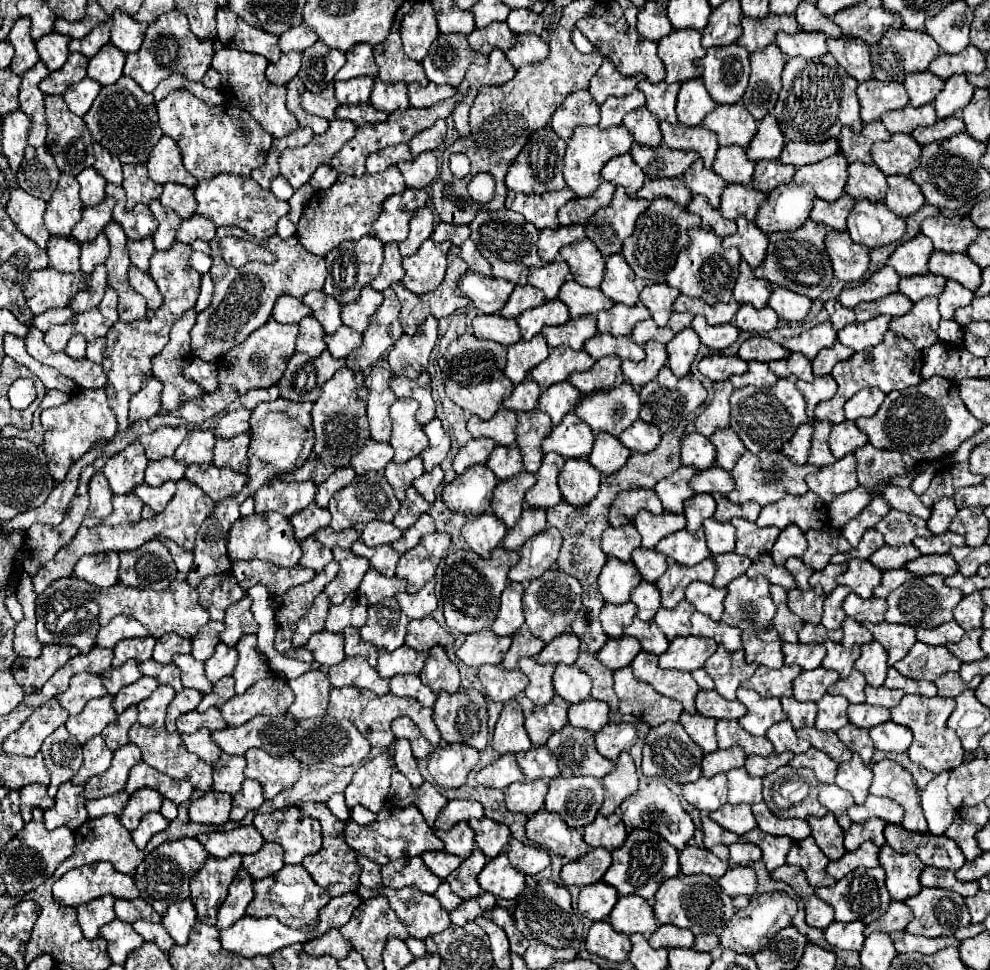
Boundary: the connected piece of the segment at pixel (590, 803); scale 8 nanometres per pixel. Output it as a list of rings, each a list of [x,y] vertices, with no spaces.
[[[553,778],[545,800],[547,812],[557,812],[571,828],[591,824],[603,802],[603,786],[597,778]]]

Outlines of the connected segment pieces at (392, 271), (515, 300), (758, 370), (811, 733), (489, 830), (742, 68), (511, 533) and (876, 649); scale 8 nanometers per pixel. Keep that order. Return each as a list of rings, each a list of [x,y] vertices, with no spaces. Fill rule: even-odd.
[[[387,244],[385,246],[385,260],[381,266],[381,272],[377,274],[377,278],[371,282],[371,288],[377,292],[383,292],[385,288],[389,288],[393,282],[399,282],[403,278],[405,270],[401,268],[401,254],[399,254],[399,246]]]
[[[529,284],[527,286],[515,286],[507,304],[501,310],[501,316],[503,318],[517,318],[521,312],[525,312],[533,306],[539,306],[543,302],[545,302],[545,298],[543,298],[543,292],[539,288],[529,286]]]
[[[749,362],[749,370],[741,376],[731,376],[731,382],[735,388],[745,388],[749,384],[757,386],[757,388],[767,388],[775,382],[775,374],[769,370],[769,366],[765,362]]]
[[[805,727],[797,730],[796,735],[800,739],[811,742],[813,748],[829,754],[837,764],[847,762],[851,758],[851,752],[845,748],[845,744],[837,738],[835,732],[823,732],[816,727]]]
[[[481,818],[481,820],[469,820],[469,826],[475,832],[477,848],[487,858],[495,858],[505,850],[507,842],[509,842],[509,836],[511,836],[511,832],[505,824],[493,822],[489,818]]]
[[[737,44],[709,48],[701,58],[703,82],[717,104],[741,100],[749,82],[749,52]]]
[[[525,506],[521,518],[517,520],[517,524],[507,530],[507,536],[503,538],[503,546],[507,550],[519,550],[525,540],[533,538],[535,534],[543,532],[547,528],[547,518],[545,518],[545,510],[543,508],[529,508]]]
[[[875,640],[863,644],[861,656],[855,662],[855,670],[863,672],[863,676],[867,678],[867,684],[881,686],[885,682],[885,674],[887,674],[885,648],[881,648],[881,644],[877,644]]]

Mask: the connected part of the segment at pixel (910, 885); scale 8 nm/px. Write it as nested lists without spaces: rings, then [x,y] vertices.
[[[887,844],[879,850],[879,864],[885,870],[887,876],[887,890],[893,900],[903,902],[909,896],[915,896],[921,892],[919,874],[923,870],[923,864],[913,854],[897,854]]]

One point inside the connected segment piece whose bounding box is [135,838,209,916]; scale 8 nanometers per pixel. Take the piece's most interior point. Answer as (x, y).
(163, 877)

